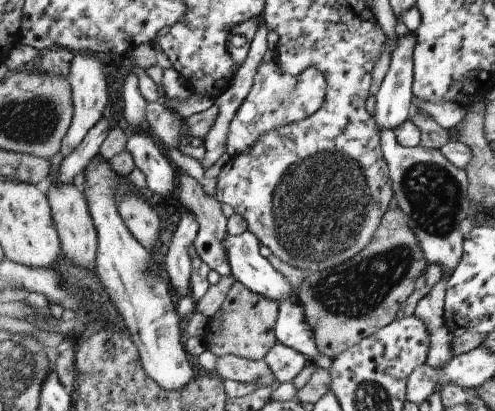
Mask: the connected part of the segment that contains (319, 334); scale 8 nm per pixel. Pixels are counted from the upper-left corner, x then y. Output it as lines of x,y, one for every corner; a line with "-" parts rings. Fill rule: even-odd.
393,206
383,218
372,242
351,261
310,273
297,293
308,324
315,332
320,353
331,359
379,333
398,317
398,311
416,291
416,279
424,276
429,263
419,238
411,227
411,218

